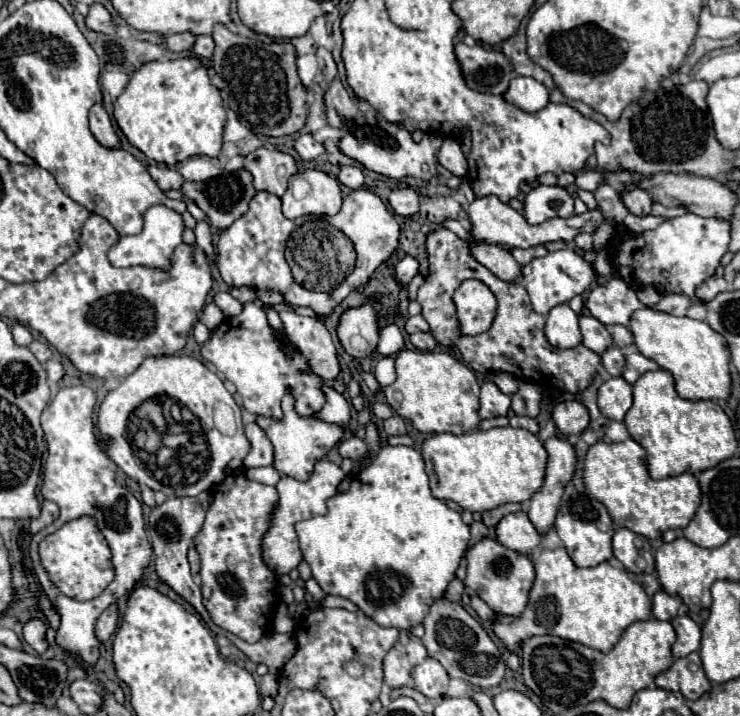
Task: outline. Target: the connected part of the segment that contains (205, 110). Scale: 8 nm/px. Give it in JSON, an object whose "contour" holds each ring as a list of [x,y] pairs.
{"contour":[[[177,58],[167,62],[147,62],[131,74],[129,84],[115,100],[113,116],[127,136],[129,144],[139,148],[149,160],[163,162],[169,168],[191,156],[219,156],[223,144],[225,108],[221,104],[219,90],[209,82],[207,68],[197,58]]]}

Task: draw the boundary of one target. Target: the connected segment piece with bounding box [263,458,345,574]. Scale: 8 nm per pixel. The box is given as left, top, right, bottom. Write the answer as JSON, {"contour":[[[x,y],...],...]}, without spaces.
{"contour":[[[323,458],[315,464],[315,470],[307,482],[299,482],[295,478],[281,476],[281,480],[275,486],[279,492],[279,502],[271,514],[269,530],[263,536],[263,560],[275,574],[287,574],[293,568],[297,568],[297,564],[301,562],[301,550],[299,550],[299,542],[297,542],[297,534],[295,534],[295,524],[299,520],[305,520],[305,518],[317,516],[317,514],[327,514],[325,502],[327,502],[327,498],[331,498],[337,492],[337,486],[343,478],[345,478],[343,470],[327,458]]]}

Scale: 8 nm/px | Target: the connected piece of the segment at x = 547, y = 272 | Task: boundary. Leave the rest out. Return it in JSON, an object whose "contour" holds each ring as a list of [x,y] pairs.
{"contour":[[[567,248],[567,250],[557,250],[557,252],[549,252],[543,258],[535,258],[531,264],[523,266],[521,270],[521,286],[525,286],[525,290],[531,296],[531,304],[533,310],[537,314],[547,314],[553,306],[565,304],[569,302],[573,296],[583,294],[589,284],[595,280],[593,268],[587,260],[583,260],[575,250]]]}

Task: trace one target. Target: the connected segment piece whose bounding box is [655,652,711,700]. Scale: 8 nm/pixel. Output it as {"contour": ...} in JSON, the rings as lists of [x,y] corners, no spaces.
{"contour":[[[697,652],[675,660],[669,670],[661,672],[655,678],[655,684],[671,692],[681,692],[687,700],[697,700],[711,688],[711,682],[705,678]]]}

